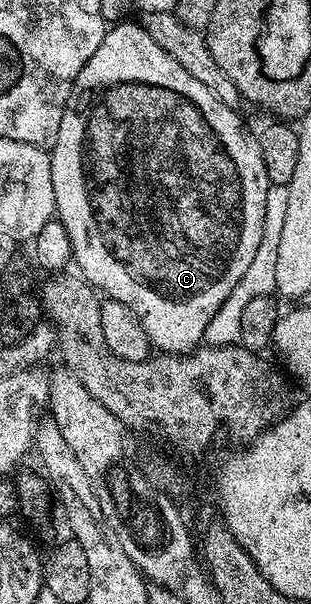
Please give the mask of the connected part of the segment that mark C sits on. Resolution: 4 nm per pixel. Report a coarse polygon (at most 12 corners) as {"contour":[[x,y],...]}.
{"contour":[[143,23],[82,66],[56,216],[160,354],[262,242],[240,112]]}

